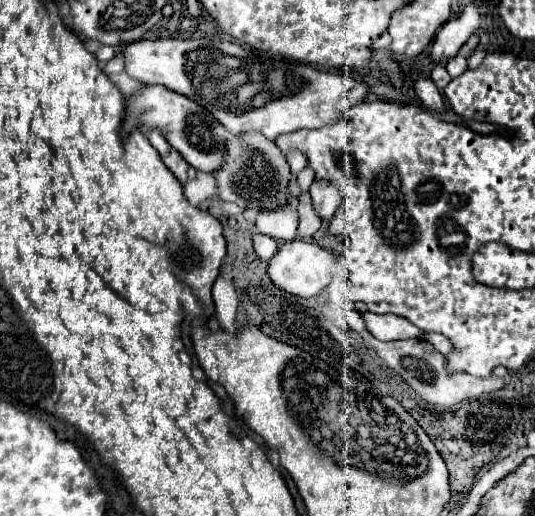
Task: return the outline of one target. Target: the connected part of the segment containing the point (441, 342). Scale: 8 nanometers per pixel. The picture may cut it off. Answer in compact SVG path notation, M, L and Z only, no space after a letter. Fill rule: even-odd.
M429 332L429 334L425 334L423 338L425 338L427 342L431 342L431 344L435 346L435 350L439 350L439 352L443 352L443 354L453 352L453 346L451 346L451 342L449 342L445 336L439 336L439 334L435 334L435 332Z

